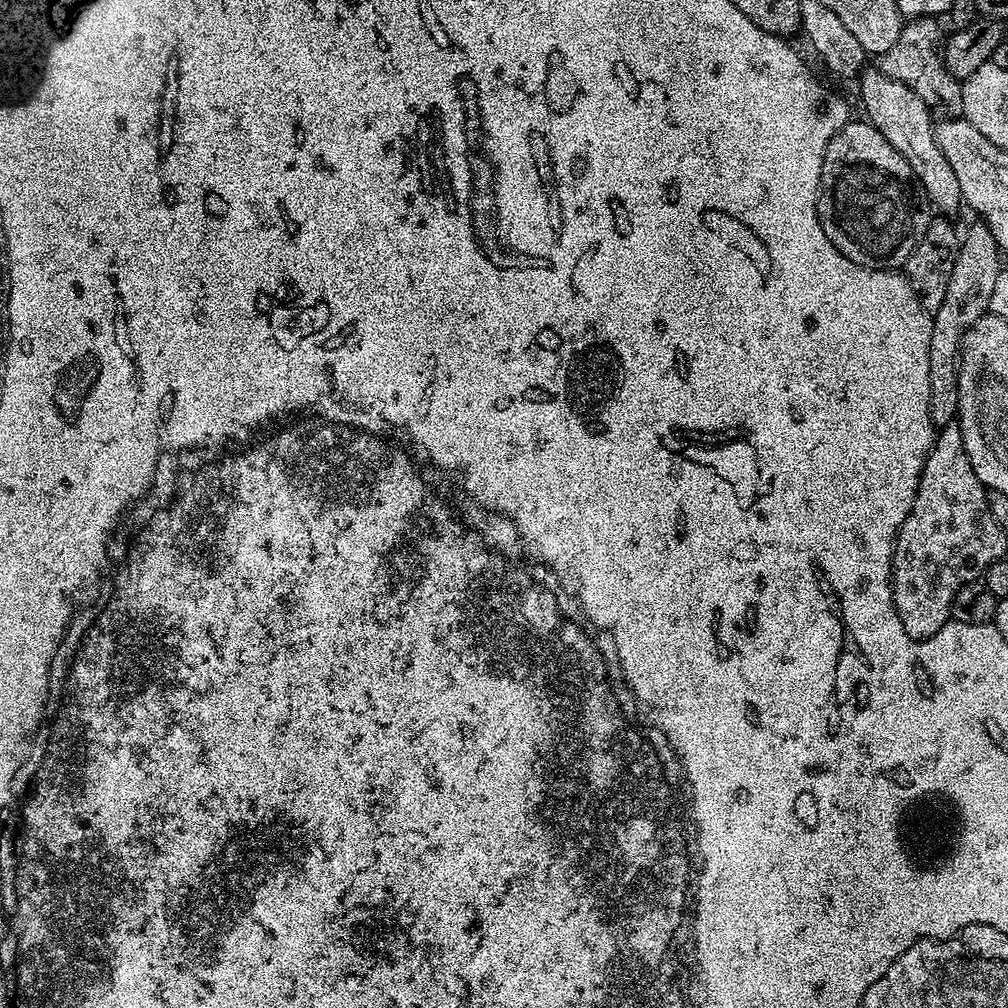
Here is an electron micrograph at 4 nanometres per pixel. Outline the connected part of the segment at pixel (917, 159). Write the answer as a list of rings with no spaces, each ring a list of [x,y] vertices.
[[[870,68],[861,71],[858,76],[860,100],[868,111],[867,123],[873,124],[882,134],[882,138],[886,138],[886,142],[890,142],[890,146],[894,146],[894,150],[898,150],[898,154],[906,158],[910,170],[920,181],[929,201],[939,211],[940,208],[944,211],[941,213],[952,214],[948,212],[958,211],[962,208],[958,177],[954,175],[953,167],[946,160],[946,154],[942,154],[936,141],[934,116],[928,107],[927,99],[919,91],[916,93],[910,85],[903,84],[876,68]]]

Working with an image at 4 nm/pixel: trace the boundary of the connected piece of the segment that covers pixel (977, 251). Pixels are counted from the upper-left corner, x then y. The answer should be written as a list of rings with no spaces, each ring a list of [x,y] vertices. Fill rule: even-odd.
[[[983,222],[963,229],[960,249],[954,262],[954,274],[946,286],[946,298],[932,316],[930,334],[930,418],[933,425],[943,426],[957,419],[958,374],[960,373],[960,344],[972,323],[989,311],[990,294],[994,294],[994,282],[1002,267],[1002,253],[991,229]]]

